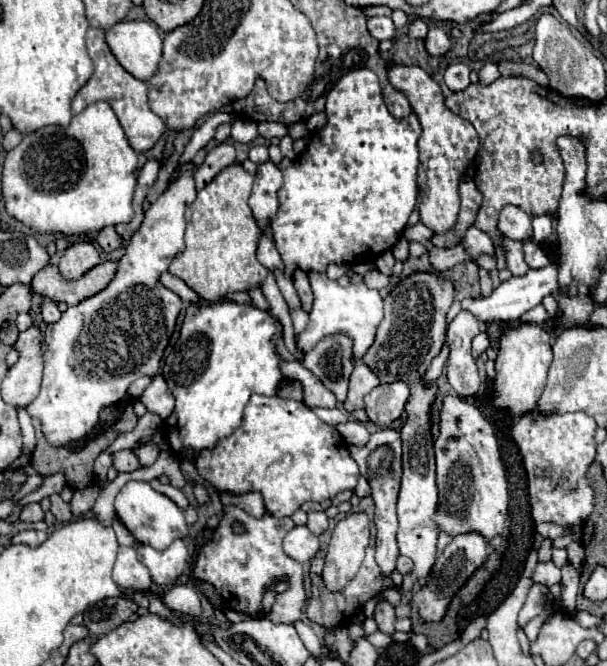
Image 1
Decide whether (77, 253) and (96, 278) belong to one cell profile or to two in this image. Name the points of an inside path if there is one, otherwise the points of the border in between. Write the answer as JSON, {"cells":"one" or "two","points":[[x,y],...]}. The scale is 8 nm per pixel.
{"cells":"two","points":[[58,266],[60,276],[63,276],[64,280],[77,280],[94,268],[94,266],[101,264],[101,261]]}

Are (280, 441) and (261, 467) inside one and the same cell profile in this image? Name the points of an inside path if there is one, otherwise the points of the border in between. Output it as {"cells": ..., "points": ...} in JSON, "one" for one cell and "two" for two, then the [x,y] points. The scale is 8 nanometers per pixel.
{"cells":"one","points":[[272,442]]}

